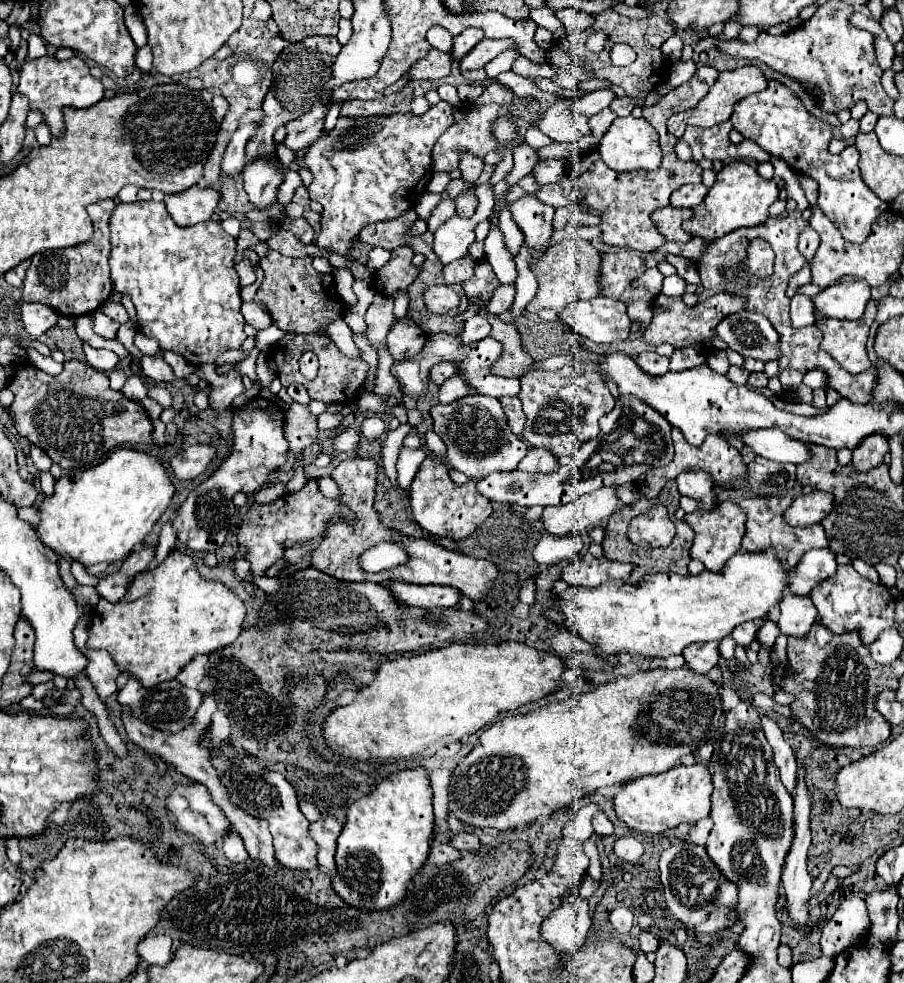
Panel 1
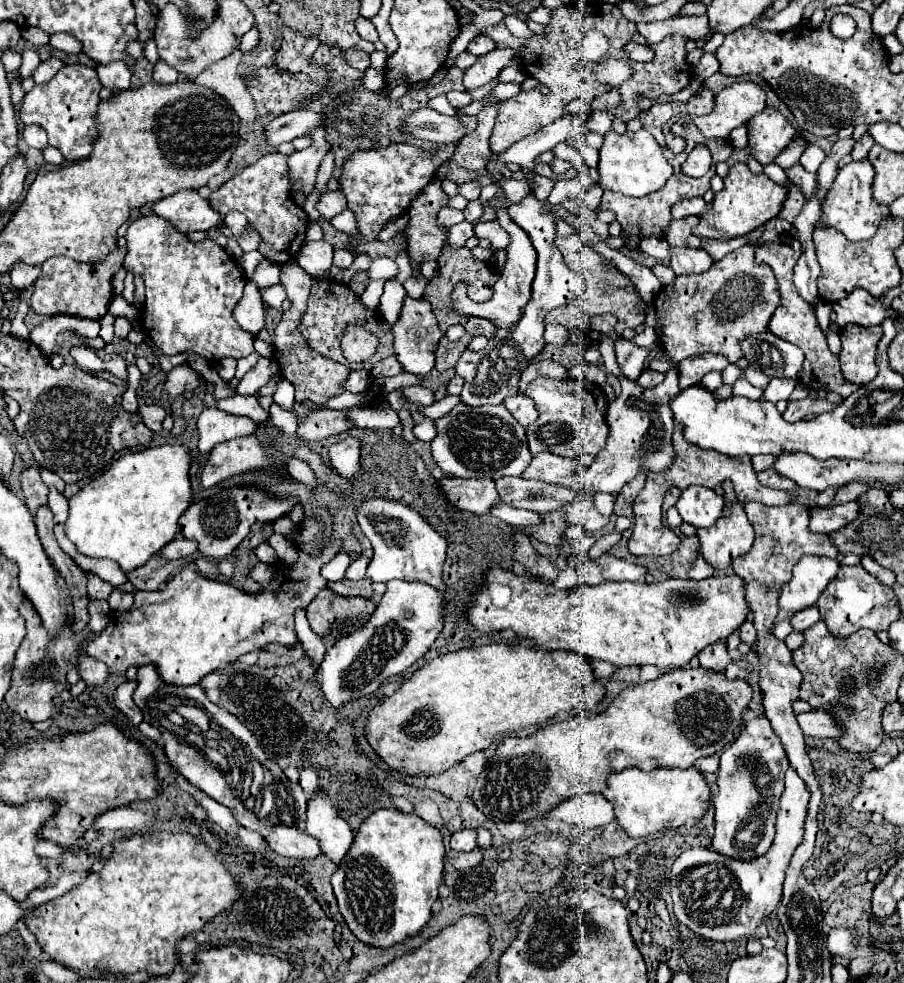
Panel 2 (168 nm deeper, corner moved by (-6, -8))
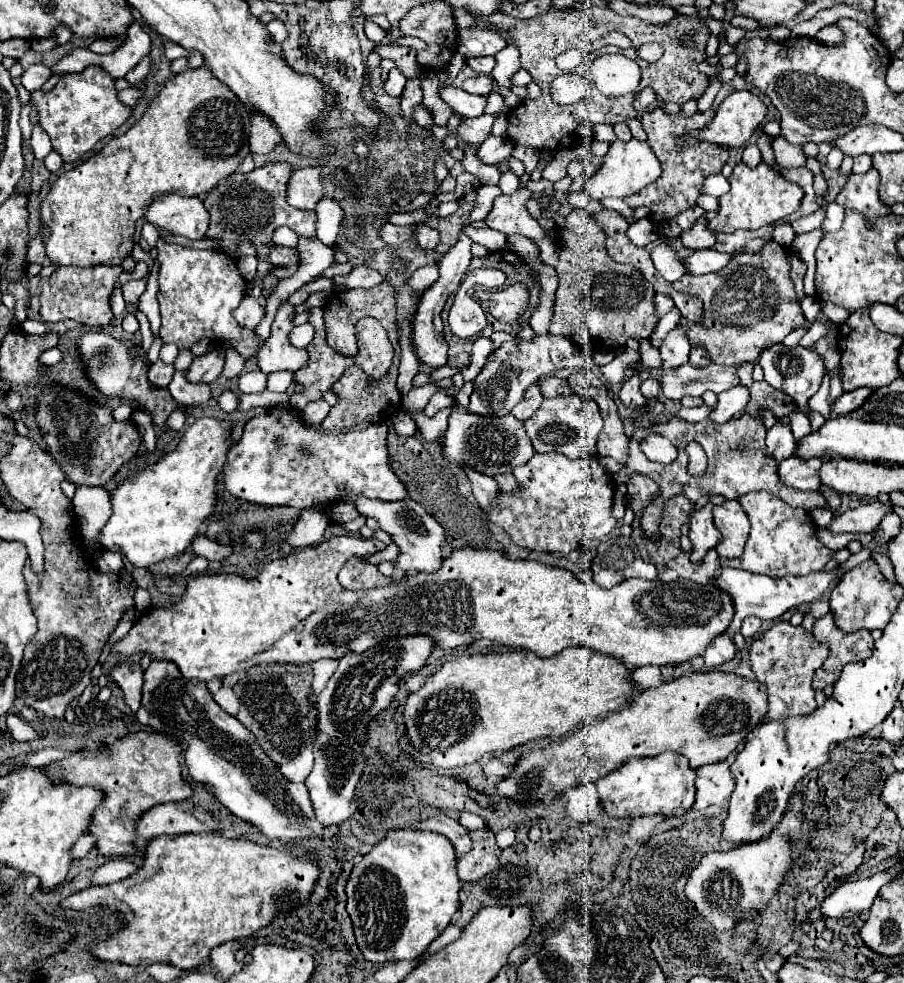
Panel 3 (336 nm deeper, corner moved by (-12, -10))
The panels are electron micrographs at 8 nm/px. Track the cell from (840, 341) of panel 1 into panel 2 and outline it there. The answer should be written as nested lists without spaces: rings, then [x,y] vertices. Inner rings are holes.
[[[848,324],[840,330],[842,338],[842,350],[840,350],[840,364],[842,364],[842,374],[846,380],[854,384],[868,384],[876,378],[878,366],[874,362],[876,356],[876,344],[882,338],[882,328],[880,326],[858,326],[858,324]]]

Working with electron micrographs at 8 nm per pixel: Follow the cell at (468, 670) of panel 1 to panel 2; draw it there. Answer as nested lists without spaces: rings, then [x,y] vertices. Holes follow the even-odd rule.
[[[490,644],[456,650],[428,660],[402,686],[384,698],[366,718],[366,740],[372,750],[396,772],[408,776],[432,776],[448,770],[468,754],[486,750],[496,738],[534,724],[544,724],[560,712],[592,710],[604,696],[604,686],[596,682],[590,664],[576,652],[544,652],[520,644]]]

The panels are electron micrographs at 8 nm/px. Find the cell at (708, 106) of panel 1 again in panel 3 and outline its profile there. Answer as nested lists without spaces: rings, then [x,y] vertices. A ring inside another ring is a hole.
[[[732,92],[716,110],[714,120],[698,132],[700,140],[722,148],[738,148],[750,140],[766,116],[764,102],[752,92]]]

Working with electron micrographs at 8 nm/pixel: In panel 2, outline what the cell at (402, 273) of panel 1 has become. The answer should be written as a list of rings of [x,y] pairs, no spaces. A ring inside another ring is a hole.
[[[434,178],[422,192],[420,198],[408,208],[408,216],[412,218],[408,226],[408,254],[412,264],[412,276],[420,276],[420,264],[426,260],[438,260],[440,248],[446,240],[446,230],[436,228],[436,214],[442,206],[446,206],[448,196],[440,188],[440,180]]]

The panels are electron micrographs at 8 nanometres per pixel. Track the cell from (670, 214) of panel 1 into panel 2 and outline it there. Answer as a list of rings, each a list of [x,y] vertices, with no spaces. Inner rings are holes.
[[[688,216],[682,220],[672,220],[666,232],[666,240],[672,248],[700,248],[702,240],[692,234],[692,228],[698,224],[698,216]]]

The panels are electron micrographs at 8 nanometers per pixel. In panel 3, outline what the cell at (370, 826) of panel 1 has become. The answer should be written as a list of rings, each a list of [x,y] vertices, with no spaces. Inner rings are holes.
[[[390,830],[386,838],[380,840],[360,864],[354,866],[346,886],[348,914],[354,924],[360,952],[366,960],[378,964],[420,958],[452,922],[452,916],[460,904],[460,888],[462,884],[456,874],[456,854],[448,838],[422,830]]]

